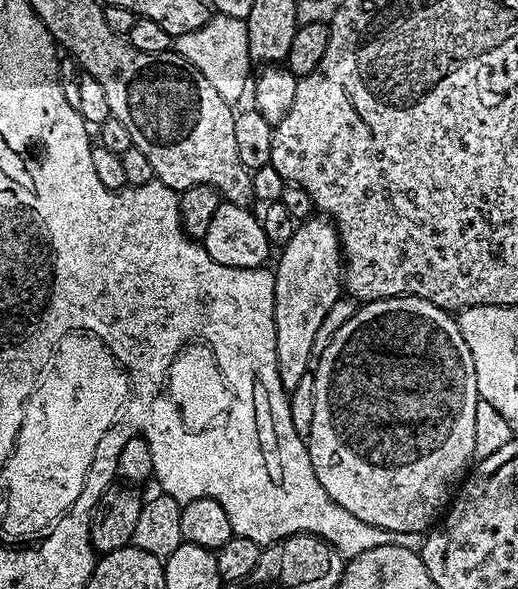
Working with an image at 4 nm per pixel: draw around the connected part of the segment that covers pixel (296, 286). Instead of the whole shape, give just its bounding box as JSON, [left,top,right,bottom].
[274,217,342,393]

